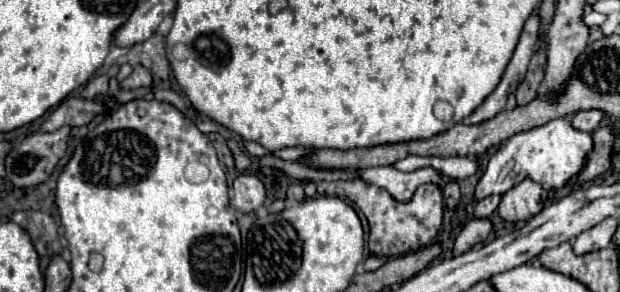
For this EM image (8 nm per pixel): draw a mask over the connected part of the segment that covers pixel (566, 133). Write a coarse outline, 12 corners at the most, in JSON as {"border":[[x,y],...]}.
{"border":[[568,118],[514,134],[474,200],[524,178],[560,190],[584,170],[592,134]]}

